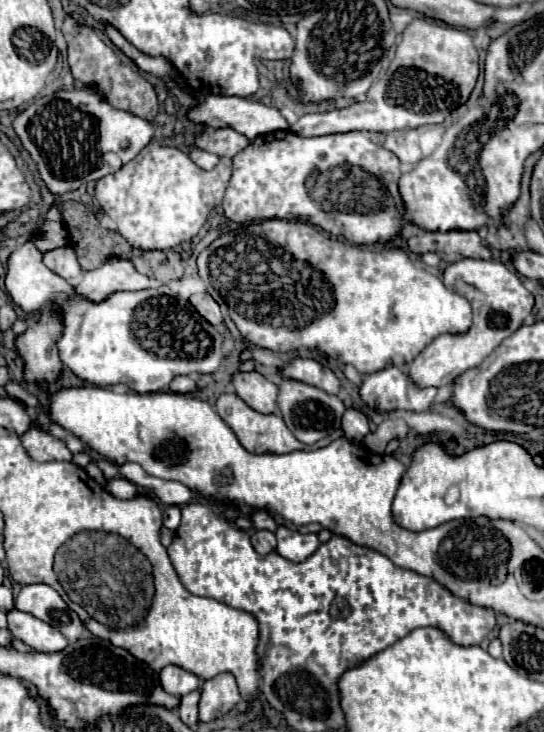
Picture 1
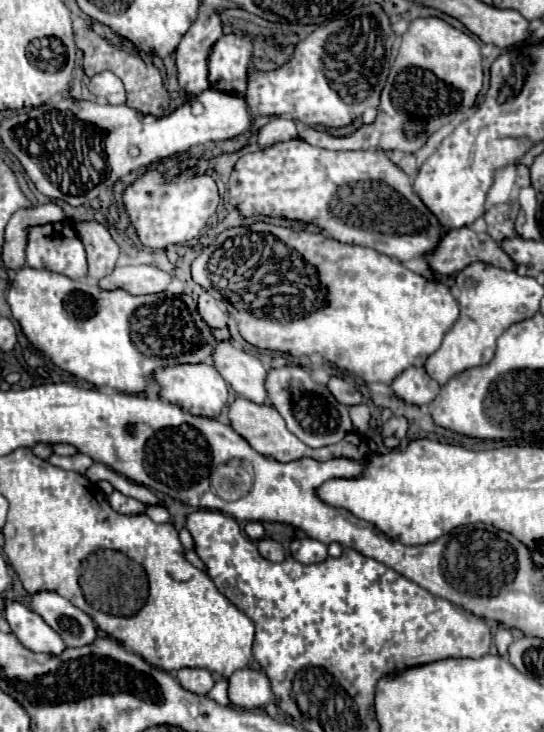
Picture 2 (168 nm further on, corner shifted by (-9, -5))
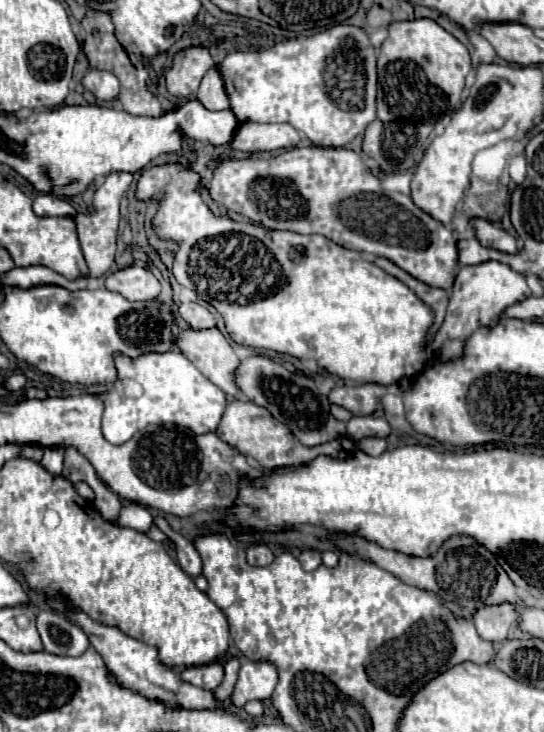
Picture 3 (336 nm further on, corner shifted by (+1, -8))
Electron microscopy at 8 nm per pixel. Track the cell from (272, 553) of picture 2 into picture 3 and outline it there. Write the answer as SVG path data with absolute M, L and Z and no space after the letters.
M252 544L252 546L248 546L246 556L248 556L248 562L252 566L268 566L274 560L274 554L272 554L272 550L266 544Z

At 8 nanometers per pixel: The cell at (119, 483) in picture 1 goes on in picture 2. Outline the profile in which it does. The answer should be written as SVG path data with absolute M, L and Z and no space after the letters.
M150 505L150 507L146 509L146 515L148 515L152 521L156 521L156 523L168 523L168 521L170 521L170 513L168 513L164 507L154 507L154 505Z

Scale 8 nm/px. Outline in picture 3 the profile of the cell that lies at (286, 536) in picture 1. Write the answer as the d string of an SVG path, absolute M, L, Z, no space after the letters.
M304 550L300 556L298 556L298 562L302 564L302 568L304 570L314 570L314 568L318 568L320 564L322 564L322 560L320 560L320 552L318 550Z

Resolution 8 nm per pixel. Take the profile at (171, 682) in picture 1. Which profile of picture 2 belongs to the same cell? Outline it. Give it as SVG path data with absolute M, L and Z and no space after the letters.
M180 669L176 677L184 689L198 695L206 695L214 687L214 677L208 669Z

